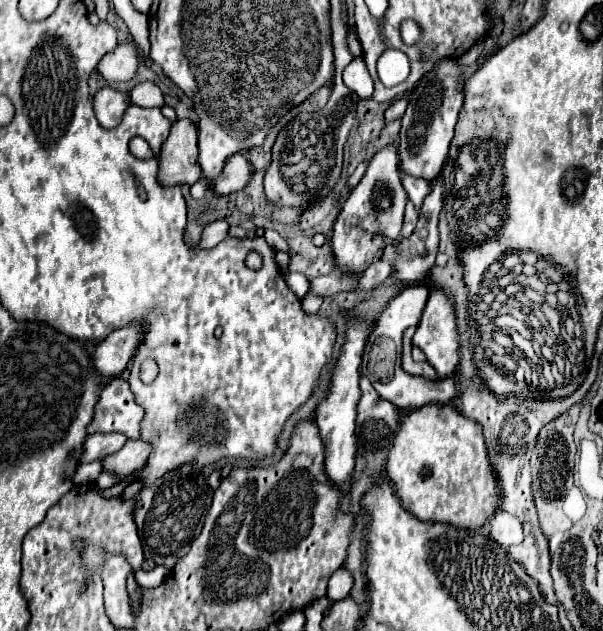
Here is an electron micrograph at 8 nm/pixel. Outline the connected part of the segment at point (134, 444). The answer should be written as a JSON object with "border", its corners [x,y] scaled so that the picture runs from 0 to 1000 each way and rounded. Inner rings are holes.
{"border":[[[211,697],[201,713],[191,719],[181,719],[167,729],[171,748],[184,748],[197,761],[207,761],[214,751],[227,748],[244,735],[250,707],[237,697]]]}

